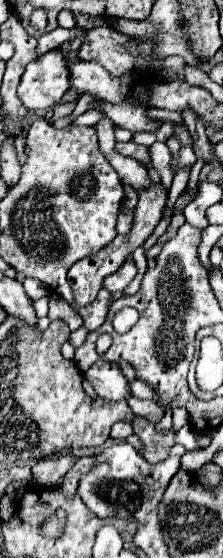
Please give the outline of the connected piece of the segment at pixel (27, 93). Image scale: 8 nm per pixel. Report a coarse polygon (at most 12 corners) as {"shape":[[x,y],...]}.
{"shape":[[50,50],[26,66],[18,98],[28,110],[56,106],[68,60]]}

